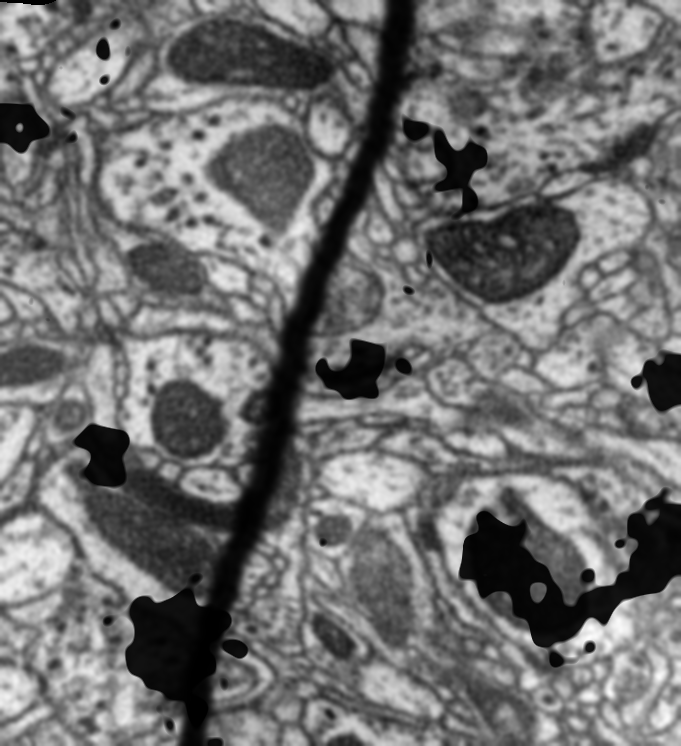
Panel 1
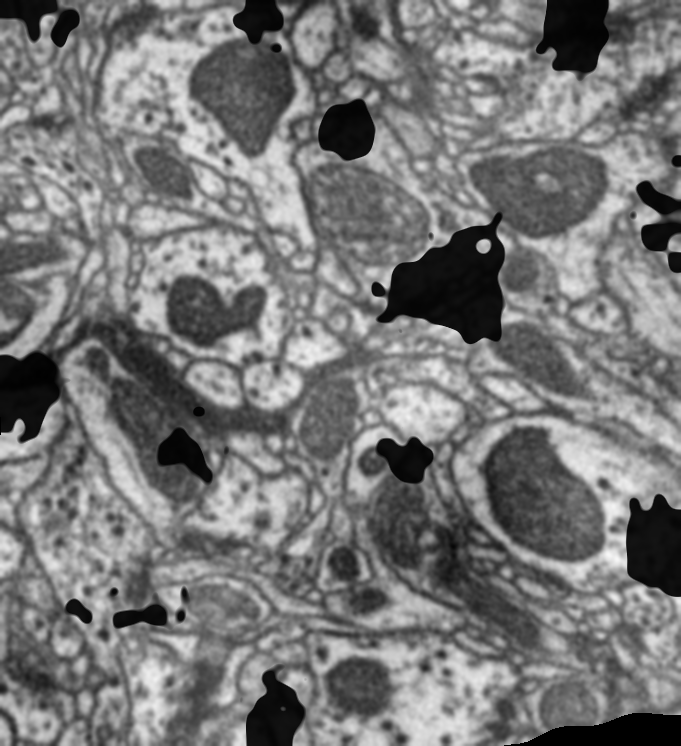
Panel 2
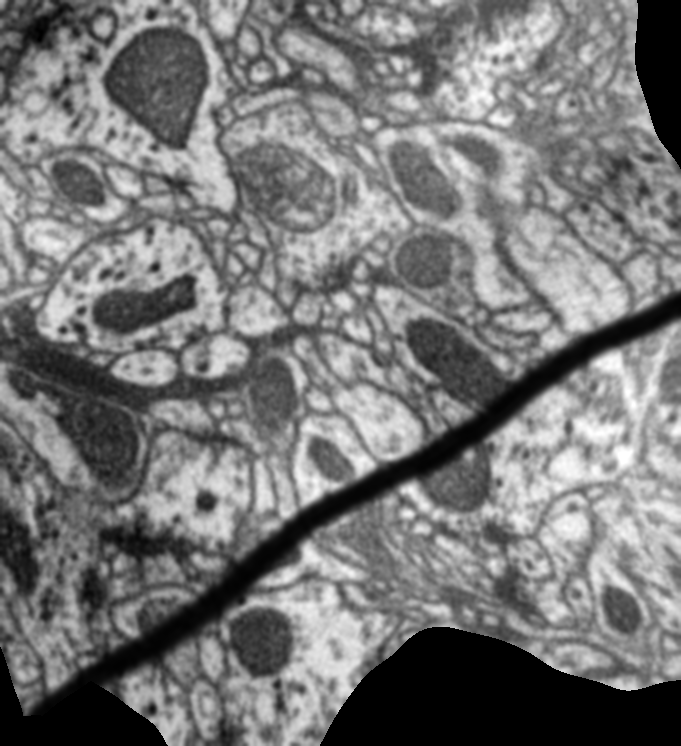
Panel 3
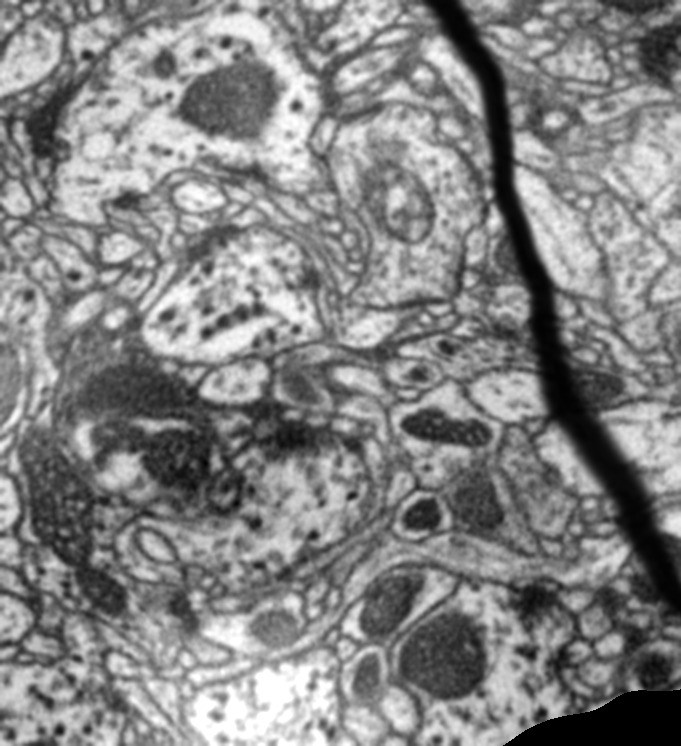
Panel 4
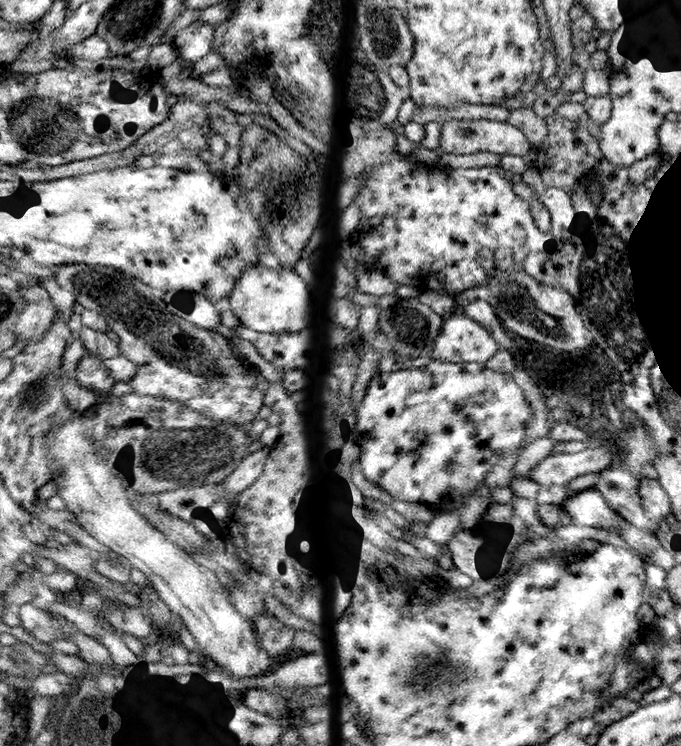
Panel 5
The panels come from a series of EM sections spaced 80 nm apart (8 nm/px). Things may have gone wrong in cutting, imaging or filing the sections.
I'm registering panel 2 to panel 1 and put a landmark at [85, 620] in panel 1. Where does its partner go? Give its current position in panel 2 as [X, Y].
[80, 487]

